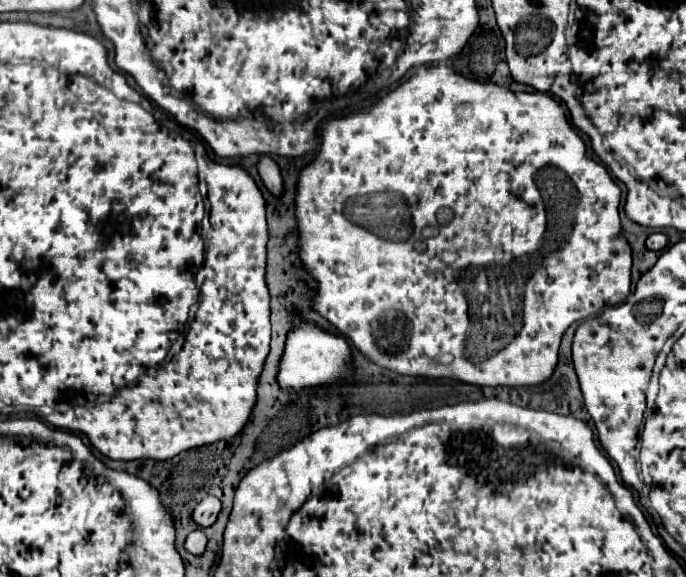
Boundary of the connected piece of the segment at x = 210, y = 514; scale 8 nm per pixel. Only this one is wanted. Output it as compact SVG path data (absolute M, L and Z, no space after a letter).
M208 495L208 497L204 497L204 499L196 505L196 509L194 509L194 513L192 513L192 519L194 519L200 527L210 527L210 525L216 521L218 513L220 513L220 499Z

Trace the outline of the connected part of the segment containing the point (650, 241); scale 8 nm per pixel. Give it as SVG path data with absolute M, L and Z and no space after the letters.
M652 233L648 239L646 239L646 247L650 251L662 251L664 247L668 245L668 237L664 233Z

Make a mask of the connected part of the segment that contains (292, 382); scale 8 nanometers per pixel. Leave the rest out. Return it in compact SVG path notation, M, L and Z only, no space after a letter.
M296 325L288 333L284 359L280 361L280 375L278 375L280 387L300 391L318 385L330 385L338 379L350 377L348 361L350 361L350 349L344 337L332 337L317 325Z

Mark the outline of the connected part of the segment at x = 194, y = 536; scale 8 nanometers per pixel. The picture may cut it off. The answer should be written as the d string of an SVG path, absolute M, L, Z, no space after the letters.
M200 529L188 533L188 537L186 537L186 549L190 553L194 553L194 555L202 555L204 549L206 549L206 535Z

